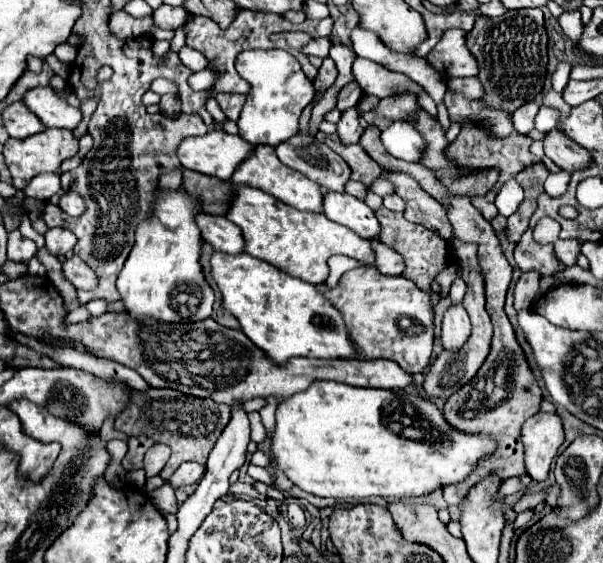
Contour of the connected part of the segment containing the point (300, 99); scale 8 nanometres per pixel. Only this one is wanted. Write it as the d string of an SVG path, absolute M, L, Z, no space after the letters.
M246 50L236 58L238 74L250 82L250 92L242 116L238 120L240 136L250 144L272 144L278 146L284 140L298 134L300 112L314 98L314 86L304 76L298 60L286 50Z

